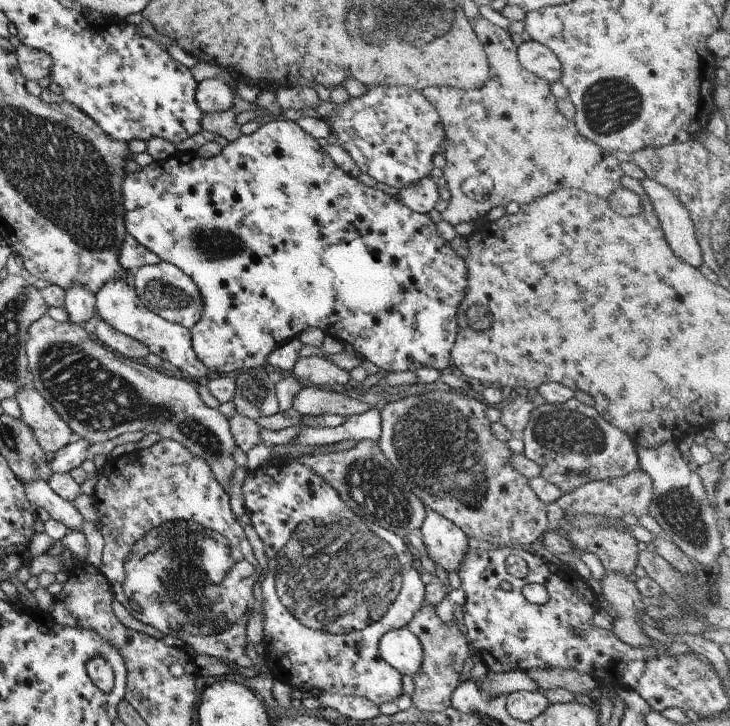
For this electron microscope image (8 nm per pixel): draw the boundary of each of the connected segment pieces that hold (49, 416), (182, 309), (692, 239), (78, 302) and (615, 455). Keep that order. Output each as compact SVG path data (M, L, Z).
M32 386L19 388L14 396L21 412L21 420L33 432L39 448L45 452L57 452L71 440L72 430L53 412L47 400Z
M165 261L154 265L143 265L132 274L132 277L133 290L139 302L148 308L149 312L157 314L167 322L180 324L188 329L197 324L197 320L201 318L201 308L203 308L201 294L193 280L176 266Z
M644 177L639 184L651 202L671 252L689 266L699 268L703 263L702 251L686 208L677 200L675 193L671 194L665 186L657 184L655 180Z
M73 284L64 290L63 310L67 312L67 322L84 326L96 313L94 296L81 284Z
M575 397L559 404L544 403L533 408L529 422L518 437L523 442L525 458L535 462L541 470L540 476L555 484L563 494L587 482L621 478L638 468L634 444L629 437Z

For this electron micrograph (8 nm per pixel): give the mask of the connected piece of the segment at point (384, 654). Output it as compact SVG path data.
M407 627L383 634L379 639L378 650L381 658L400 675L411 677L421 666L423 651L420 642Z

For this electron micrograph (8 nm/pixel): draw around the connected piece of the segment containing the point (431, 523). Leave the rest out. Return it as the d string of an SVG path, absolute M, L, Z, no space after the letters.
M425 508L425 518L417 530L421 542L425 548L427 557L433 562L433 565L443 568L445 572L458 572L461 566L461 560L467 552L467 538L464 536L463 531L459 530L457 526L451 524L444 516L435 514L431 508Z

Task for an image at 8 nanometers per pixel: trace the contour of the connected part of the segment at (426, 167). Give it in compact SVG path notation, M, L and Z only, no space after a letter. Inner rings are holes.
M369 86L363 96L349 97L343 104L336 105L333 114L324 120L330 129L329 133L337 138L337 144L349 154L360 172L368 174L376 182L383 182L396 189L419 182L429 176L428 172L433 168L433 154L447 149L439 115L425 100L420 88Z

